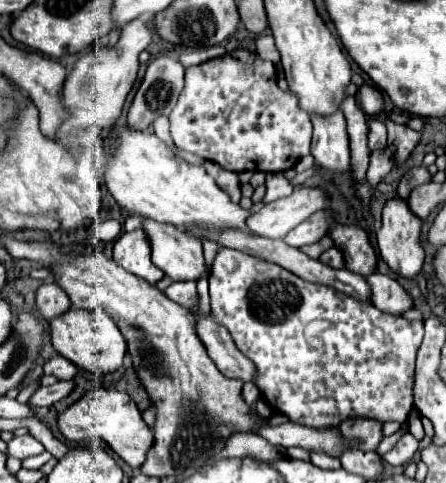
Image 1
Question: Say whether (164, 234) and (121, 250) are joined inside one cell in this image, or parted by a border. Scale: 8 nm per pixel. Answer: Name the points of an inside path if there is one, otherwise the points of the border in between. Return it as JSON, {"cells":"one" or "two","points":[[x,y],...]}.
{"cells":"two","points":[[142,228],[147,233],[151,244],[152,262],[165,273],[165,276]]}

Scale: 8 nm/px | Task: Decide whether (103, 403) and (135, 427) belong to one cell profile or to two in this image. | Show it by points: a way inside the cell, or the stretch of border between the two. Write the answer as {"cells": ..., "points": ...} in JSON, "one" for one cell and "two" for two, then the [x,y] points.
{"cells":"one","points":[[115,417]]}

